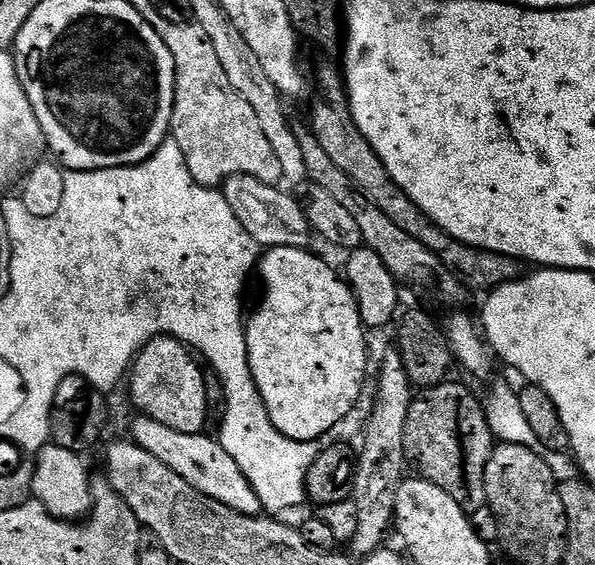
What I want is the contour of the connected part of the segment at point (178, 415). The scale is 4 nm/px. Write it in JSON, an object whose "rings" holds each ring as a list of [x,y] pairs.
{"rings":[[[156,336],[140,351],[133,362],[129,372],[131,382],[131,400],[142,415],[175,430],[182,434],[197,435],[204,433],[209,410],[209,398],[207,396],[207,384],[205,378],[195,362],[196,357],[190,349],[181,341],[171,336]]]}

